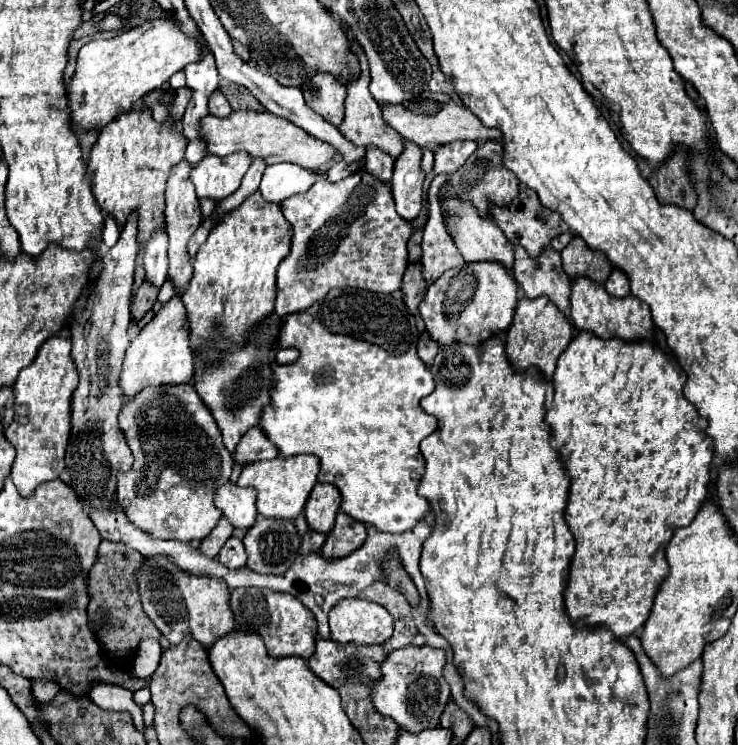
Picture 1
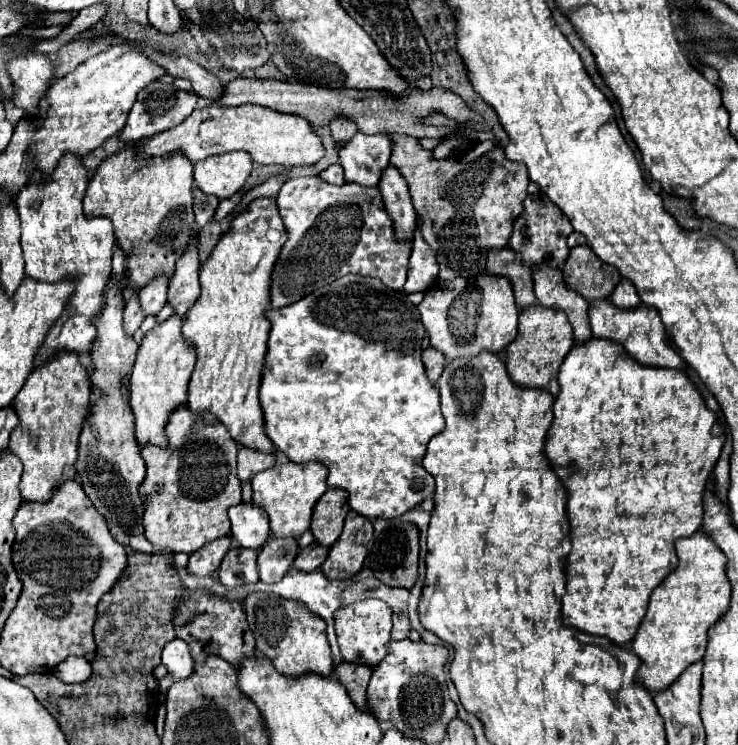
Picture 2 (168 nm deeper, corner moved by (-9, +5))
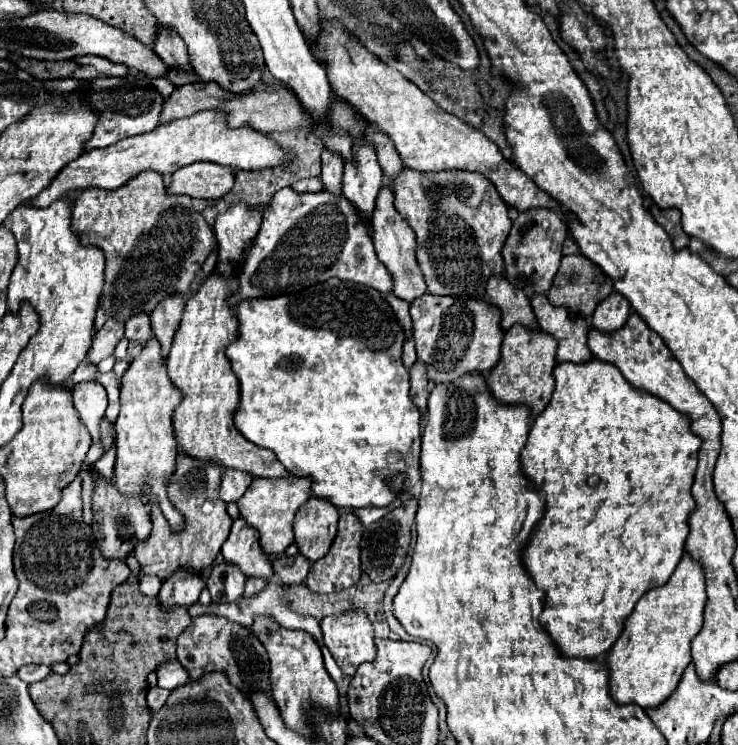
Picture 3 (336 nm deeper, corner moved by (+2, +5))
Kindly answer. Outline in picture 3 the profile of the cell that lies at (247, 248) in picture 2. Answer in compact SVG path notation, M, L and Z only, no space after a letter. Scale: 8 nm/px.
M238 268L230 276L210 272L202 286L186 300L182 324L172 340L166 360L170 380L182 390L182 402L174 412L174 434L182 452L200 460L218 460L224 468L246 470L256 478L288 476L272 450L256 448L234 428L234 412L240 406L240 384L226 356L226 348L238 338L238 318L228 298L236 294Z

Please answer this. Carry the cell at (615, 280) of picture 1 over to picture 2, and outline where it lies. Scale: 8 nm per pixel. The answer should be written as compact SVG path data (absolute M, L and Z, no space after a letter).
M621 280L619 286L615 288L615 294L611 294L611 302L621 308L621 310L629 310L629 308L635 308L641 304L641 298L637 296L637 290L631 282L627 280Z

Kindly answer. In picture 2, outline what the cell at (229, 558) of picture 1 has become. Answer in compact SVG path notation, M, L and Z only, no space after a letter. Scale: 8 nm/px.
M239 548L229 550L217 570L217 576L219 582L227 588L237 588L257 582L259 580L257 554L253 550L239 550Z

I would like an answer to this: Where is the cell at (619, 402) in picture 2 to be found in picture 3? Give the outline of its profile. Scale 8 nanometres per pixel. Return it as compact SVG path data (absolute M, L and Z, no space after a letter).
M592 358L588 362L580 362L580 364L558 362L556 368L554 368L554 378L556 378L556 388L554 388L552 400L536 416L536 420L530 428L530 434L528 434L528 442L522 450L522 470L524 470L524 474L538 488L542 488L546 492L546 514L540 520L540 524L536 526L528 546L524 548L522 558L524 558L524 566L530 572L534 584L540 590L544 590L544 594L548 598L544 602L544 610L540 614L540 624L552 636L552 640L556 642L560 652L564 656L600 658L618 640L622 626L624 626L624 620L630 616L630 612L634 610L640 596L654 586L662 586L672 576L676 564L680 562L680 558L684 554L684 542L686 542L686 536L688 536L688 518L694 510L694 498L690 494L690 488L692 488L692 482L694 482L694 472L696 472L696 464L698 464L698 450L702 446L702 440L696 438L696 434L692 434L690 418L686 418L686 414L674 410L662 398L658 398L658 396L654 396L646 390L634 388L622 376L622 372L616 366L612 366L610 362L604 362L604 360L598 360L598 358Z

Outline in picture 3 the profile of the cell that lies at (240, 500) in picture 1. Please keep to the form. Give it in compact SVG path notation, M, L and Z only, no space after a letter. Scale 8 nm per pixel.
M242 518L232 520L230 536L222 546L222 556L226 562L236 564L246 576L258 576L270 580L274 574L270 560L260 554L260 540L252 526L244 524Z

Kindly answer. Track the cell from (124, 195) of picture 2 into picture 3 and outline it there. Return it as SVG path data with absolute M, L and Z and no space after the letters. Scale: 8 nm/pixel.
M150 170L138 174L132 178L132 182L126 182L116 190L84 188L72 208L72 230L80 234L82 244L98 246L104 252L106 270L100 306L108 316L114 316L120 322L126 322L138 312L152 312L156 304L168 294L186 294L196 272L204 264L210 250L216 246L214 232L204 222L202 214L192 208L192 198L184 194L168 194L166 180L160 178L160 174L152 174Z

